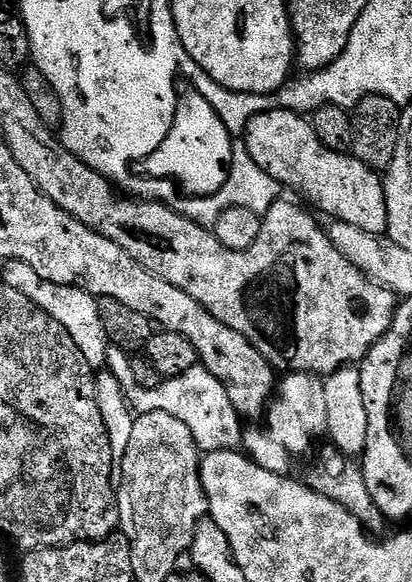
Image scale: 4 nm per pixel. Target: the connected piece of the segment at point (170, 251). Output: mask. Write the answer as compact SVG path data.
M50 150L47 154L42 155L42 160L21 160L20 166L34 179L34 185L53 204L60 206L69 216L75 216L80 223L87 224L89 228L96 230L104 238L116 242L116 246L124 249L132 259L139 260L149 272L154 272L160 278L172 282L172 286L184 290L184 294L196 298L196 302L200 302L200 306L207 308L217 320L224 322L226 328L231 328L240 334L244 334L244 338L248 338L248 342L252 342L252 346L256 346L260 350L260 354L264 354L266 361L274 365L275 369L289 370L290 372L308 372L319 378L325 378L331 372L340 371L344 367L354 366L365 360L370 352L370 347L390 329L390 324L394 320L396 311L395 293L387 290L378 281L371 280L341 250L334 252L334 249L330 248L330 244L327 244L323 240L322 235L319 235L314 224L307 220L307 209L301 203L298 203L299 205L293 204L292 201L286 200L286 198L279 198L268 209L266 214L262 216L262 229L254 245L247 249L246 252L233 252L230 249L226 249L218 241L215 233L209 227L195 223L188 217L183 216L180 211L169 208L166 204L152 201L149 198L143 198L143 200L121 200L114 193L116 191L115 185L107 180L105 176L101 176L99 172L93 172L87 164L83 163L82 160L77 160L75 156L69 154L61 155L57 156L56 151Z

